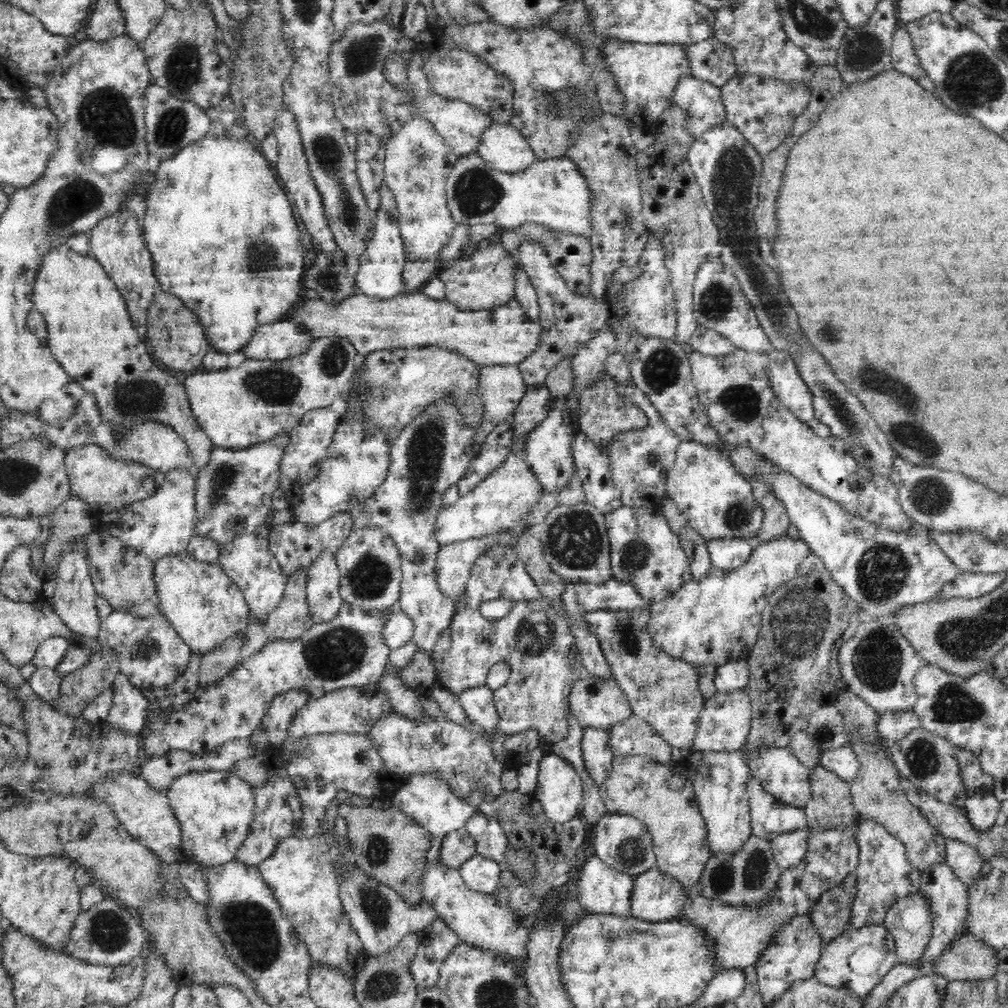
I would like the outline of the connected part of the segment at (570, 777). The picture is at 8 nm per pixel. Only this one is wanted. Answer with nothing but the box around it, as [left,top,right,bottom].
[534,751,584,823]

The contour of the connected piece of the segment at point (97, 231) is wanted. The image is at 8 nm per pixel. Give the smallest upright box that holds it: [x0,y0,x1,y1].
[89,206,159,340]

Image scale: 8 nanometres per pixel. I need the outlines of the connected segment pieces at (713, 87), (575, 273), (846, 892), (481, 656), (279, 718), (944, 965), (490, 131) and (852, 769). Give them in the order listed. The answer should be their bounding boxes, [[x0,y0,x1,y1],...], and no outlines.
[[673,73,727,138],[512,223,593,295],[807,872,857,944],[431,600,582,748],[261,687,314,746],[931,934,995,981],[475,121,536,172],[819,744,860,785]]

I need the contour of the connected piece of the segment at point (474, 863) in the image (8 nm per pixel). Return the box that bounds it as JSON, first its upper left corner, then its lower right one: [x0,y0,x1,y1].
[459,853,502,894]

